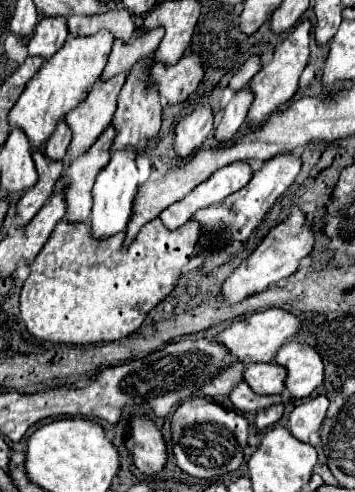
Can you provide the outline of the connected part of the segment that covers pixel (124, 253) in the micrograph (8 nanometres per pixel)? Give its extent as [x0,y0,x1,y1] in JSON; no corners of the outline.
[20,218,200,344]

